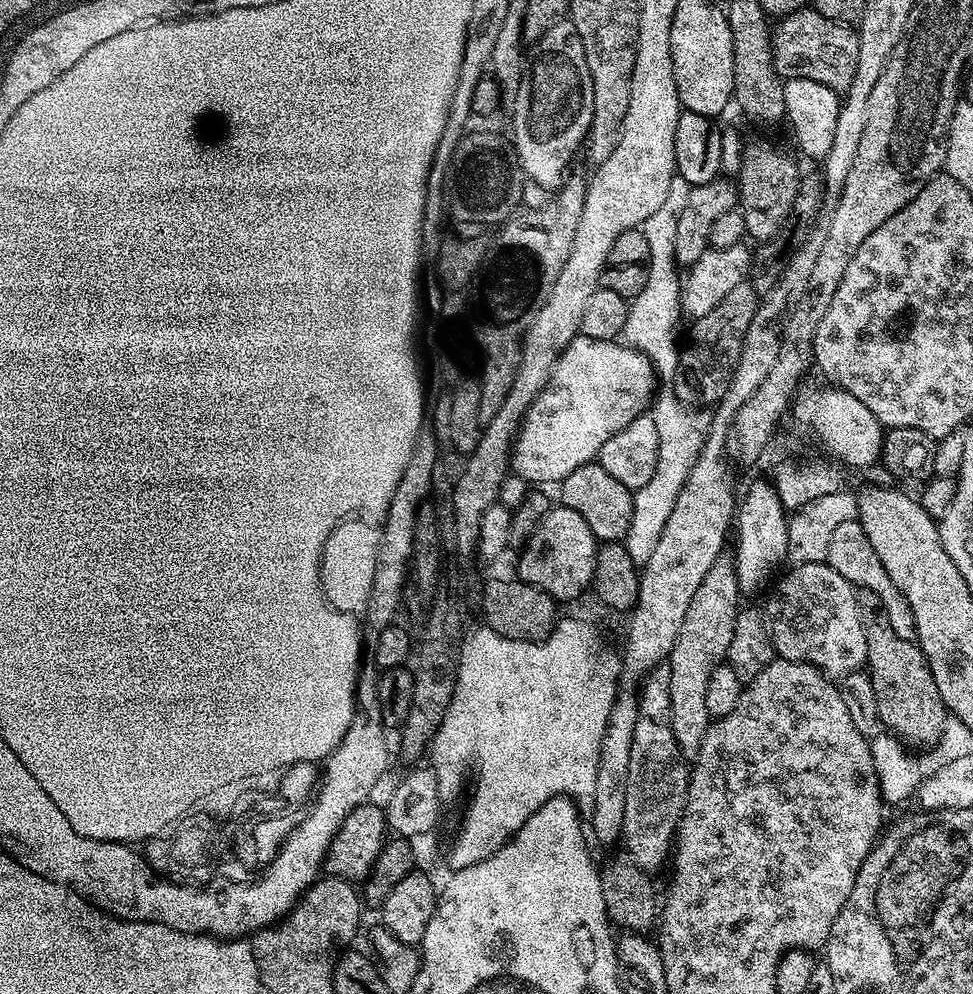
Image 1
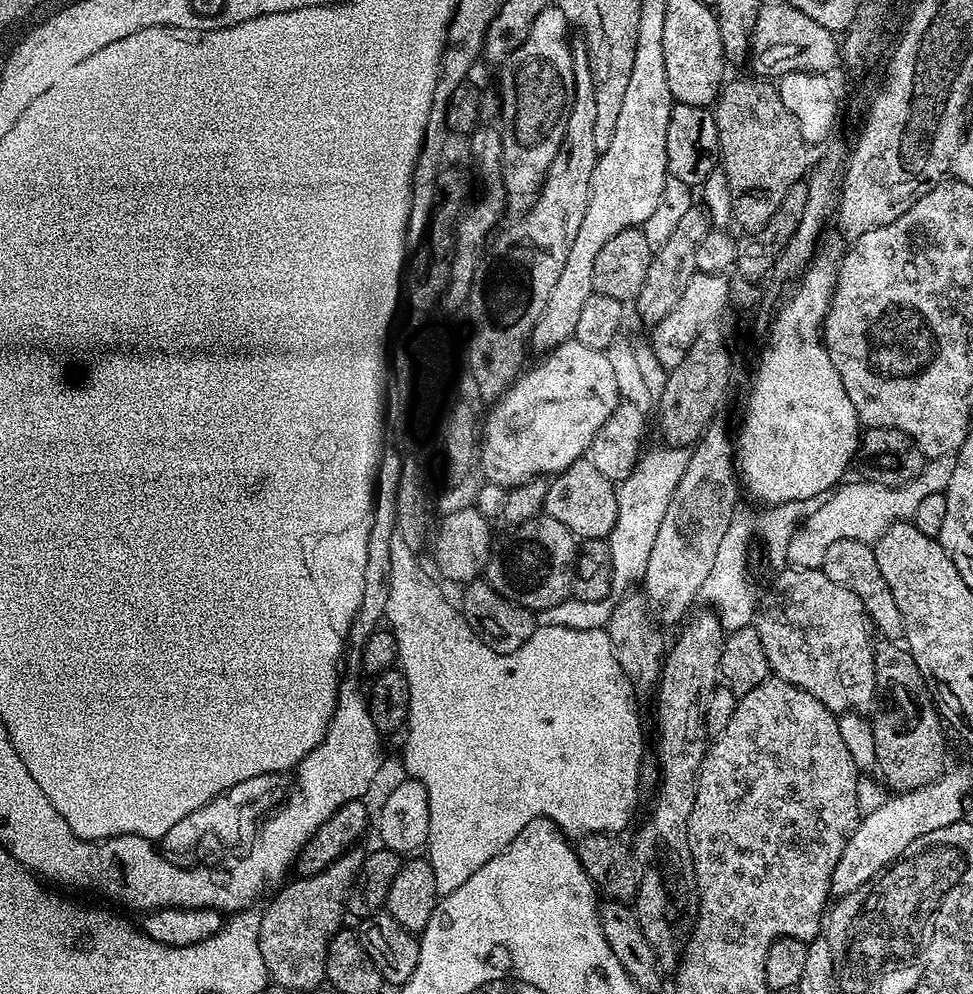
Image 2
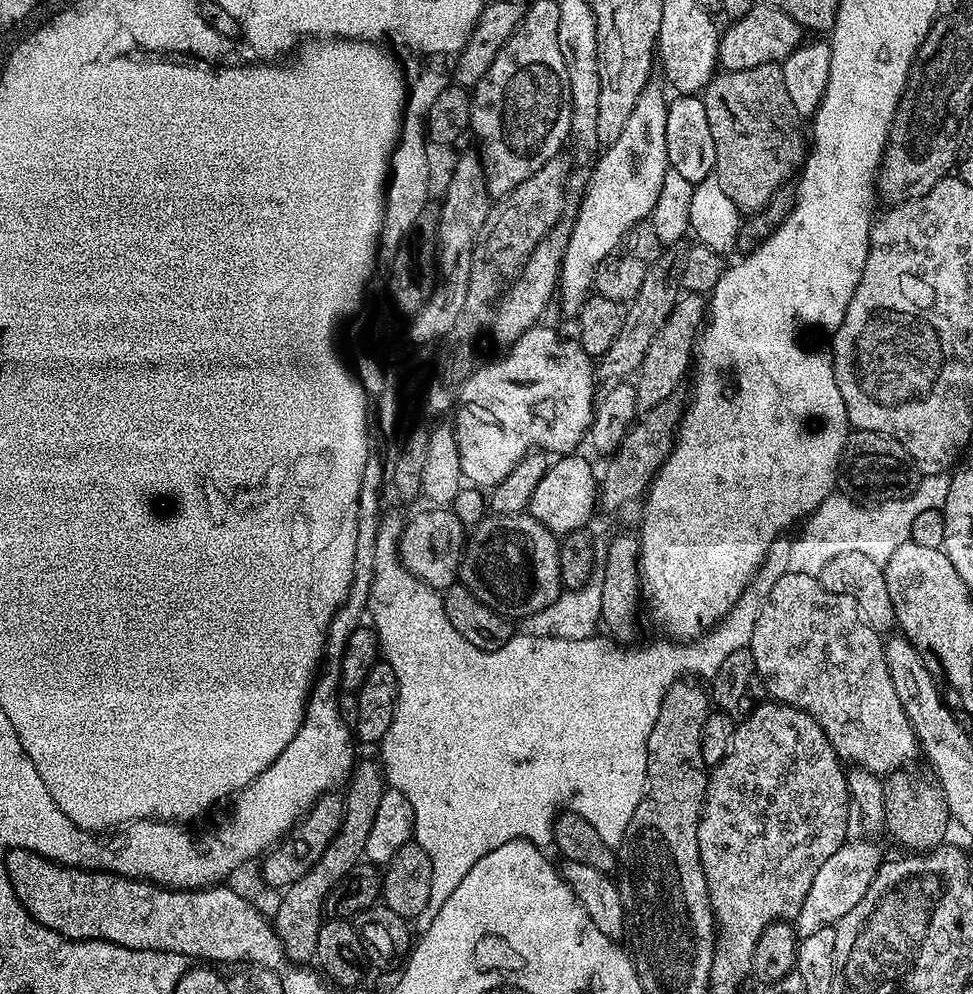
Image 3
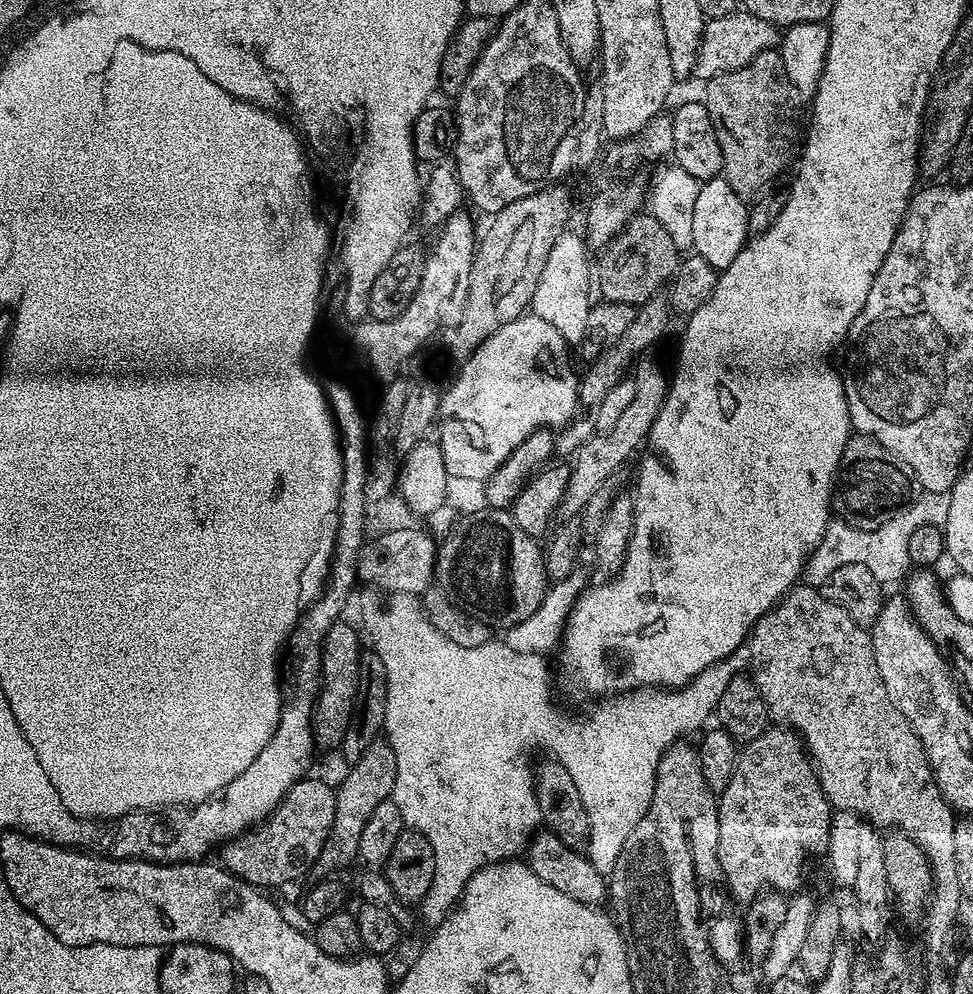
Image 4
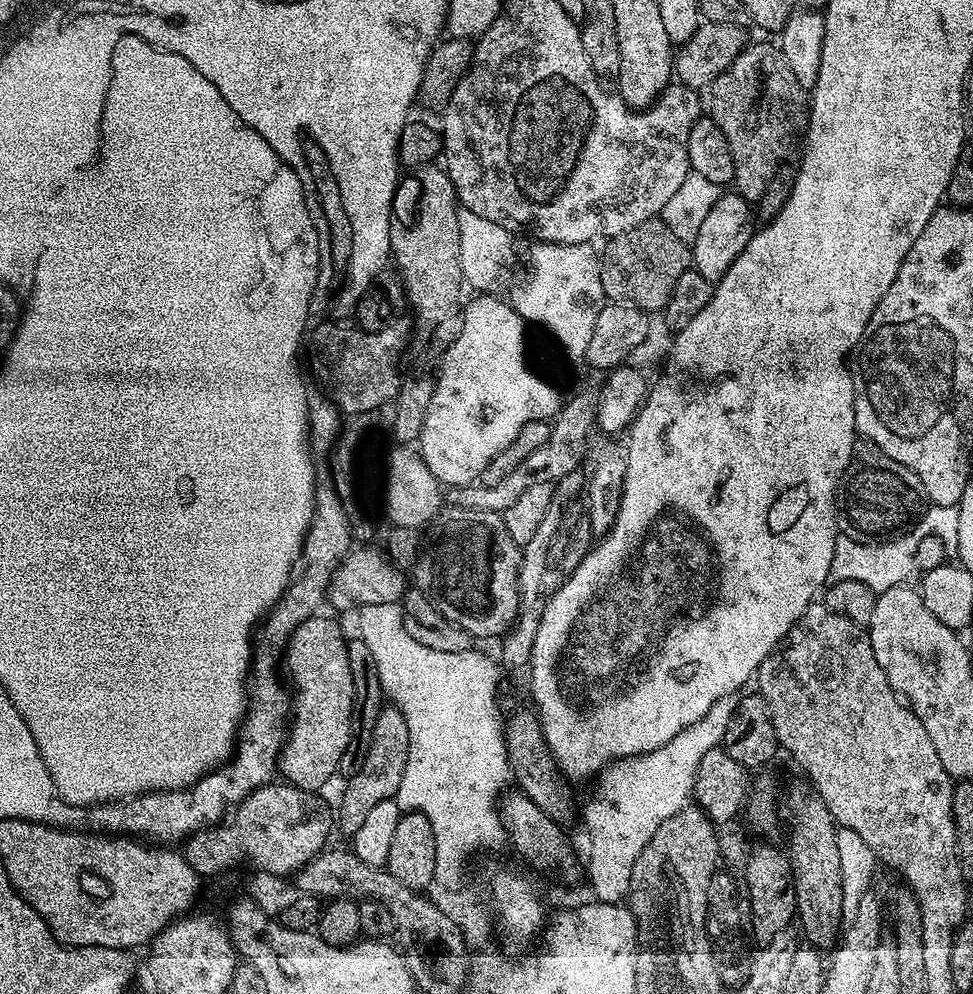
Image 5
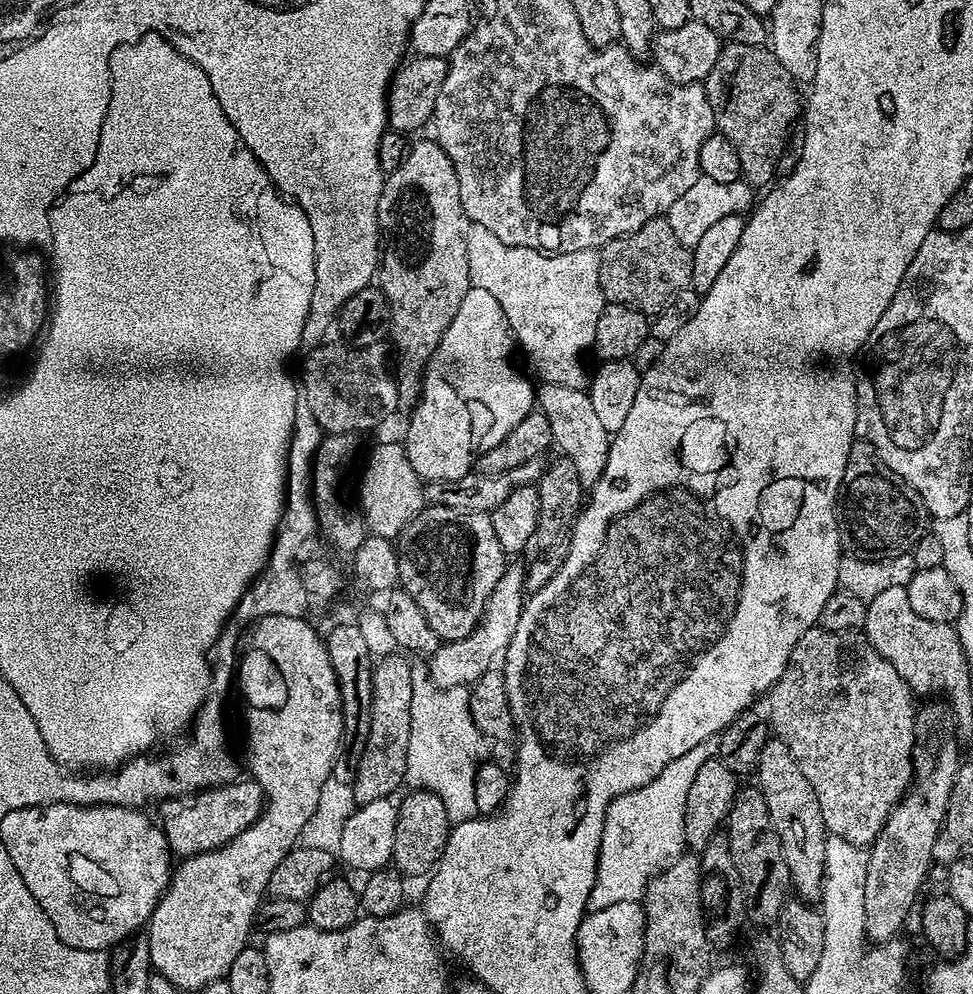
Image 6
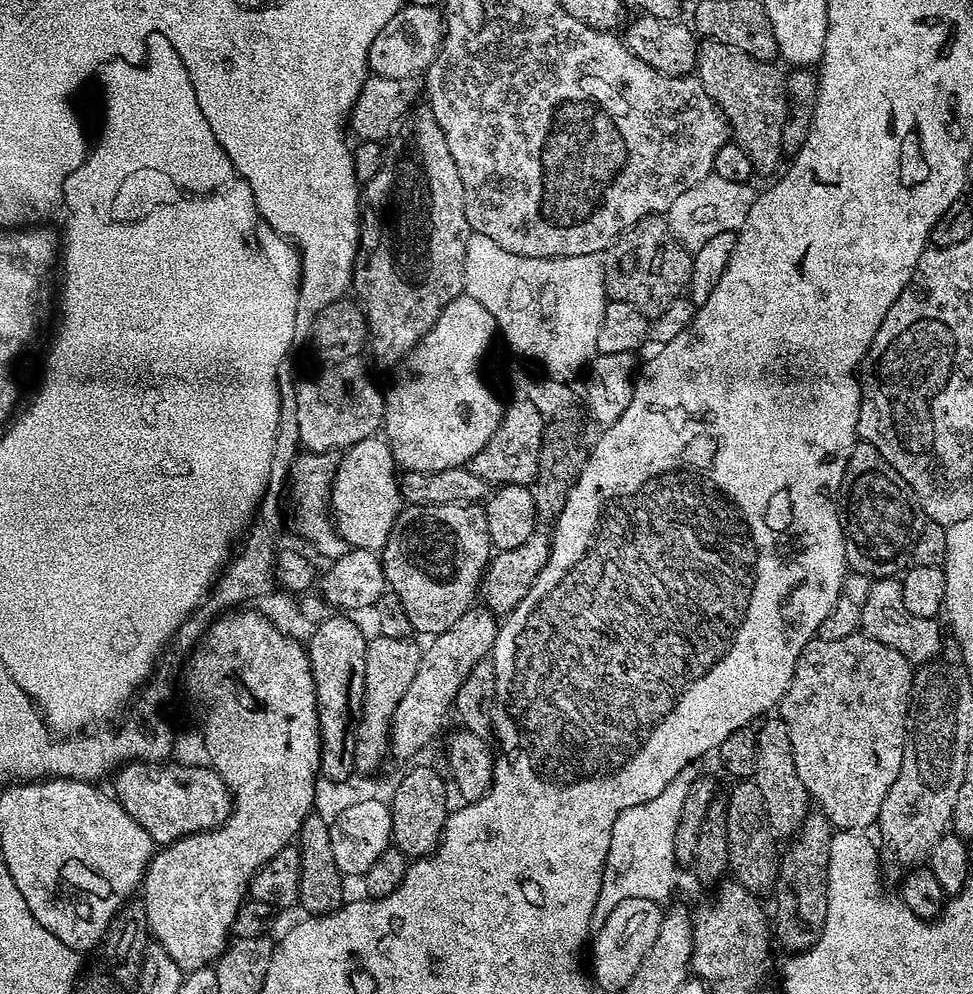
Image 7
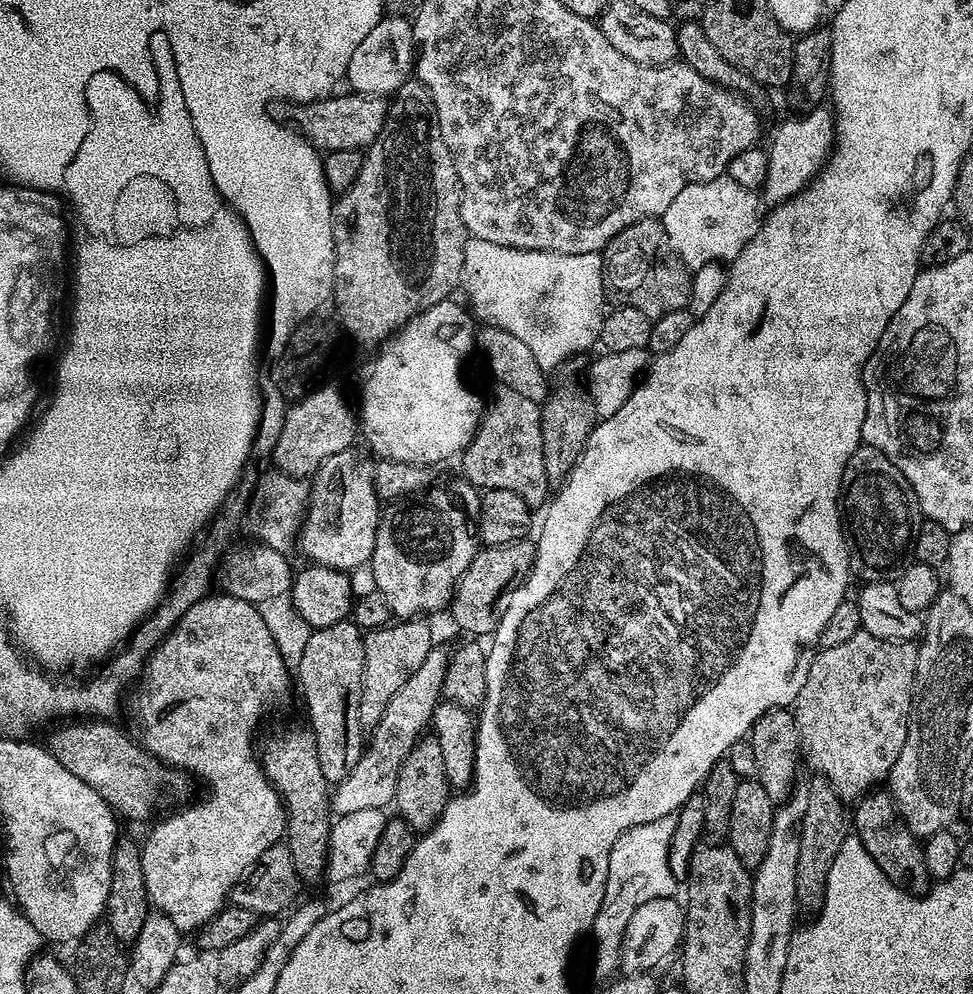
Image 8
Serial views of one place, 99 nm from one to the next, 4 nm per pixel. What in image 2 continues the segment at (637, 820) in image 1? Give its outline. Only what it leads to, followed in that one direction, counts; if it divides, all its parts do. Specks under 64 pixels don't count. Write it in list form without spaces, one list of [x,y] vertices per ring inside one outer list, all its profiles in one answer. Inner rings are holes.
[[[643,591],[629,592],[632,592],[629,596],[615,601],[606,631],[614,646],[614,658],[618,658],[618,666],[622,666],[624,673],[632,679],[632,687],[640,694],[651,693],[660,683],[660,669],[664,667],[666,655],[666,640],[664,644],[664,636],[656,629],[657,621],[649,609]]]

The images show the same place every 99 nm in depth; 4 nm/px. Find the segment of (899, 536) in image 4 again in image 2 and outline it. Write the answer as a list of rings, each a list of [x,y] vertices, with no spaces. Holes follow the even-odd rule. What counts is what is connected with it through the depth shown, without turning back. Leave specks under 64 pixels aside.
[[[955,455],[928,460],[913,480],[907,480],[894,489],[863,478],[857,478],[853,484],[843,483],[831,493],[823,507],[814,510],[814,514],[798,526],[794,538],[790,538],[790,546],[786,546],[787,563],[793,568],[820,568],[826,558],[826,549],[833,542],[842,542],[842,538],[854,538],[858,542],[875,545],[885,528],[900,520],[908,520],[914,514],[914,509],[921,504],[922,498],[947,492],[955,465]]]

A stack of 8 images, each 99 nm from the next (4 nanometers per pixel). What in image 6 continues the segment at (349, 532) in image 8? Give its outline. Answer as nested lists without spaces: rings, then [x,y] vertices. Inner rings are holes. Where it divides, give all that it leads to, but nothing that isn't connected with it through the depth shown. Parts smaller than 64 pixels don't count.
[[[403,443],[380,444],[368,456],[368,465],[360,476],[360,506],[367,531],[387,540],[400,535],[401,530],[425,508],[424,484],[414,470]]]

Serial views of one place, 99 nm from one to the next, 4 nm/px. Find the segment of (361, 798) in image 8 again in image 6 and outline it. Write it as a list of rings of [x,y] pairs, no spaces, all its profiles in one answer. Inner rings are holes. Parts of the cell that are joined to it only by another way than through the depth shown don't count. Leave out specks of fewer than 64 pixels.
[[[509,563],[504,569],[502,578],[498,578],[498,586],[494,586],[488,605],[484,607],[484,616],[476,629],[466,634],[466,638],[441,643],[438,651],[431,653],[430,675],[433,684],[439,688],[471,686],[478,678],[482,678],[482,674],[489,672],[510,646],[510,638],[514,638],[514,630],[518,630],[518,618],[522,618],[525,599],[525,565]]]

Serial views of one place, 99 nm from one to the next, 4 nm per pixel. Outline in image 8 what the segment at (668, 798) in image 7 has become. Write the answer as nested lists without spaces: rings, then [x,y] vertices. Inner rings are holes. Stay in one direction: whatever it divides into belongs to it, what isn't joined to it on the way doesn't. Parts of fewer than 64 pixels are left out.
[[[675,815],[658,818],[642,826],[627,828],[618,838],[618,842],[614,842],[610,850],[610,866],[606,874],[604,901],[598,910],[598,918],[594,918],[590,933],[590,939],[596,943],[598,975],[608,976],[607,978],[617,975],[620,968],[620,947],[624,941],[626,926],[630,926],[630,918],[634,918],[634,910],[638,910],[642,902],[677,895],[678,882],[674,874],[670,874],[668,861],[670,838],[674,838],[675,825]]]

